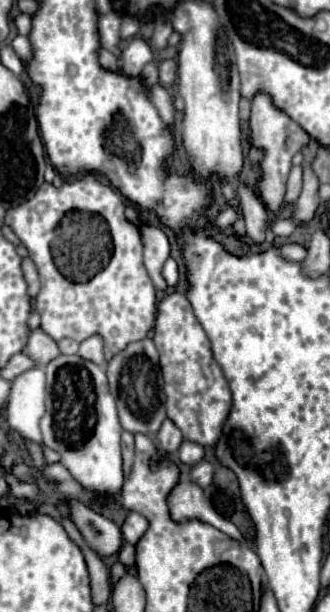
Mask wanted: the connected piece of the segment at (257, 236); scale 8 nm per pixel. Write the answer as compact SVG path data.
M238 184L238 196L242 202L242 212L244 212L244 220L246 220L246 230L248 230L248 238L254 244L264 244L266 236L266 224L268 224L268 212L266 206L262 204L262 200L256 196L256 192L244 184Z

